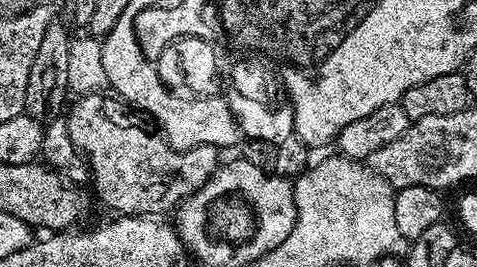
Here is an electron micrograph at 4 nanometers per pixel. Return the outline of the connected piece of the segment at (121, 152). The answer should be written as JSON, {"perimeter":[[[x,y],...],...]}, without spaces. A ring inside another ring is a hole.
{"perimeter":[[[101,93],[82,95],[76,100],[73,108],[67,111],[67,129],[71,133],[71,141],[77,146],[82,156],[89,158],[89,167],[93,170],[93,187],[97,195],[118,216],[148,215],[165,217],[176,212],[181,202],[191,197],[201,186],[215,174],[219,166],[218,148],[199,145],[186,151],[175,149],[169,140],[160,134],[152,135],[144,131],[137,123],[132,123],[125,115],[117,115],[117,107],[105,100]]]}

